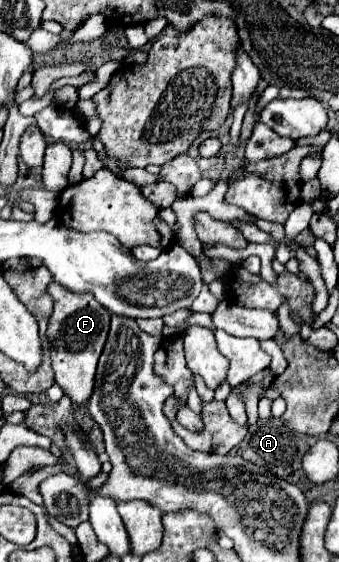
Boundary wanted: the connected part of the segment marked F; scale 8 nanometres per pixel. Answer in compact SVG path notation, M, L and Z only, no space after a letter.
M55 281L49 285L49 293L55 299L55 309L47 327L47 337L53 343L51 361L55 369L55 383L59 383L59 387L71 397L73 403L81 405L87 403L93 391L95 367L109 333L111 313L101 303L97 303L93 295L67 291Z

